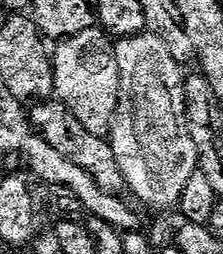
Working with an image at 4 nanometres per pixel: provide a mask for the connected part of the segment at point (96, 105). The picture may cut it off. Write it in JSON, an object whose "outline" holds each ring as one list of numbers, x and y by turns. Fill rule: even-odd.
{"outline":[[96,26,85,30,81,34,71,36,54,49,53,63,55,66,55,96,70,110,81,122,81,126,97,136,106,137,111,130,111,119,115,117,117,110,117,98,119,97,119,71,115,62,115,49,113,40,102,28]]}

